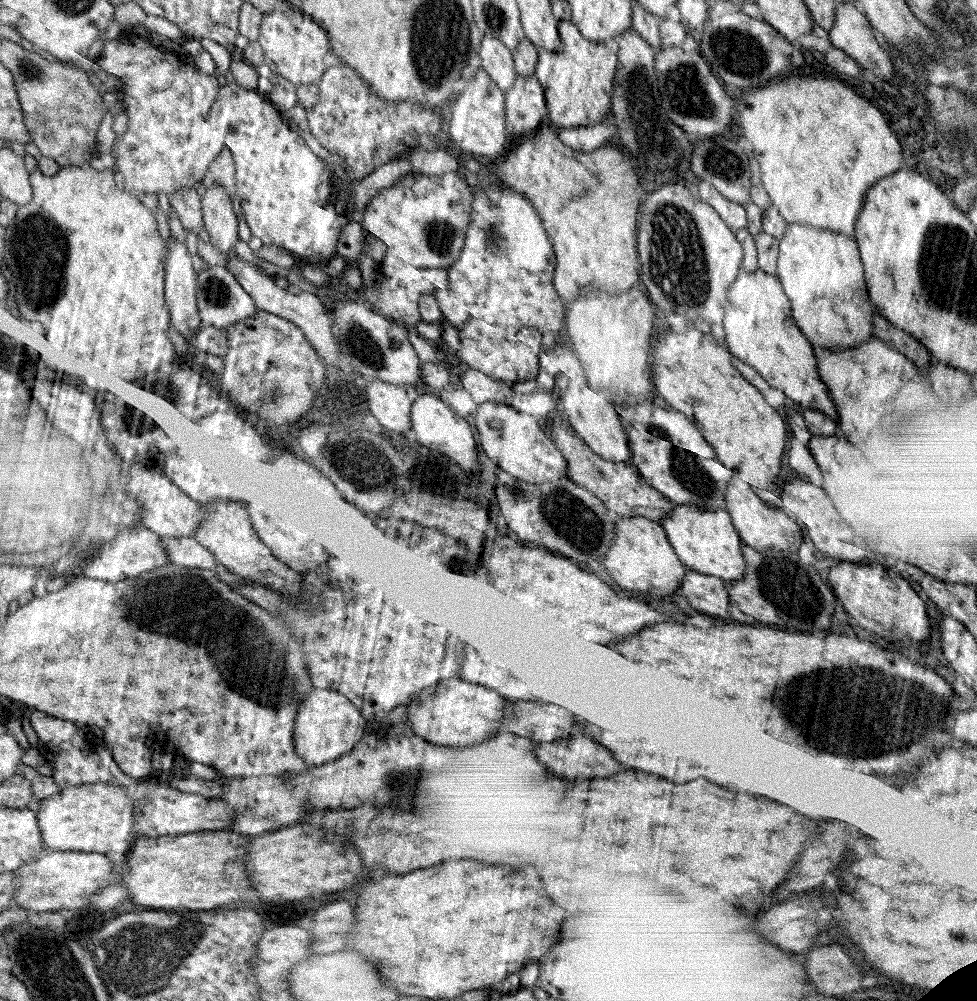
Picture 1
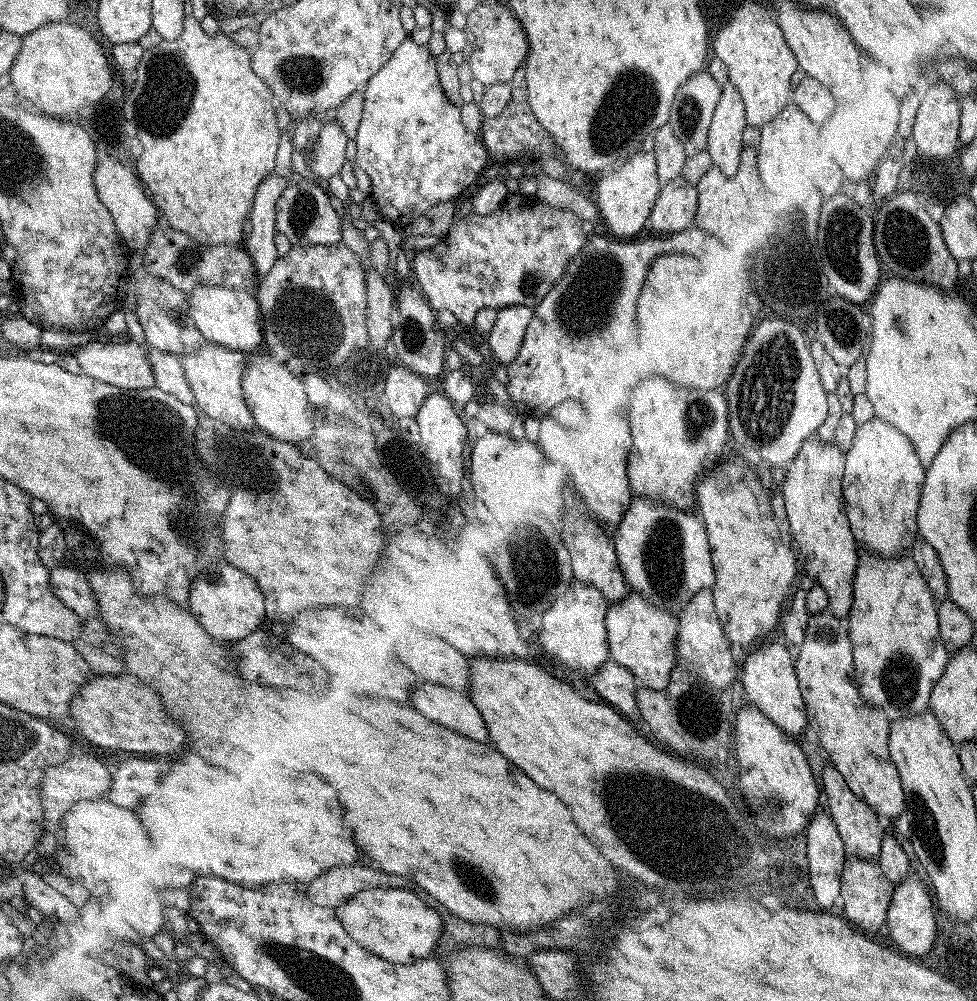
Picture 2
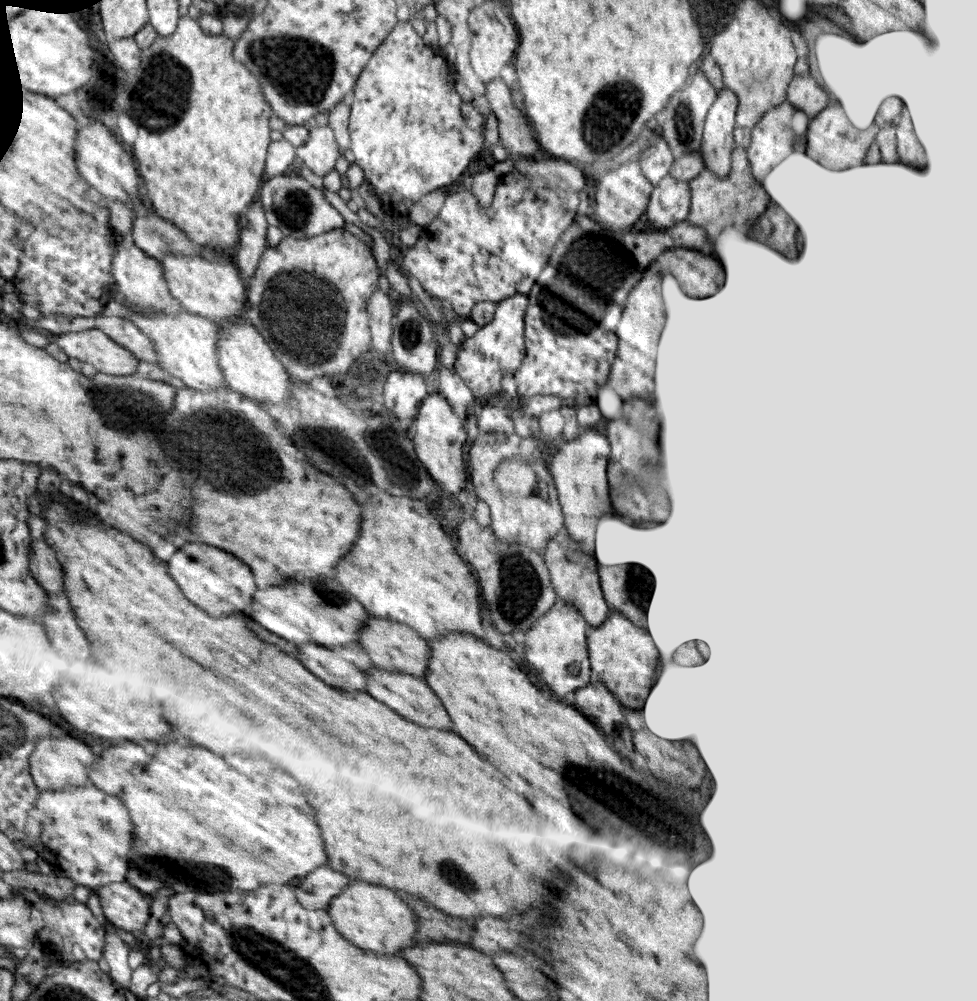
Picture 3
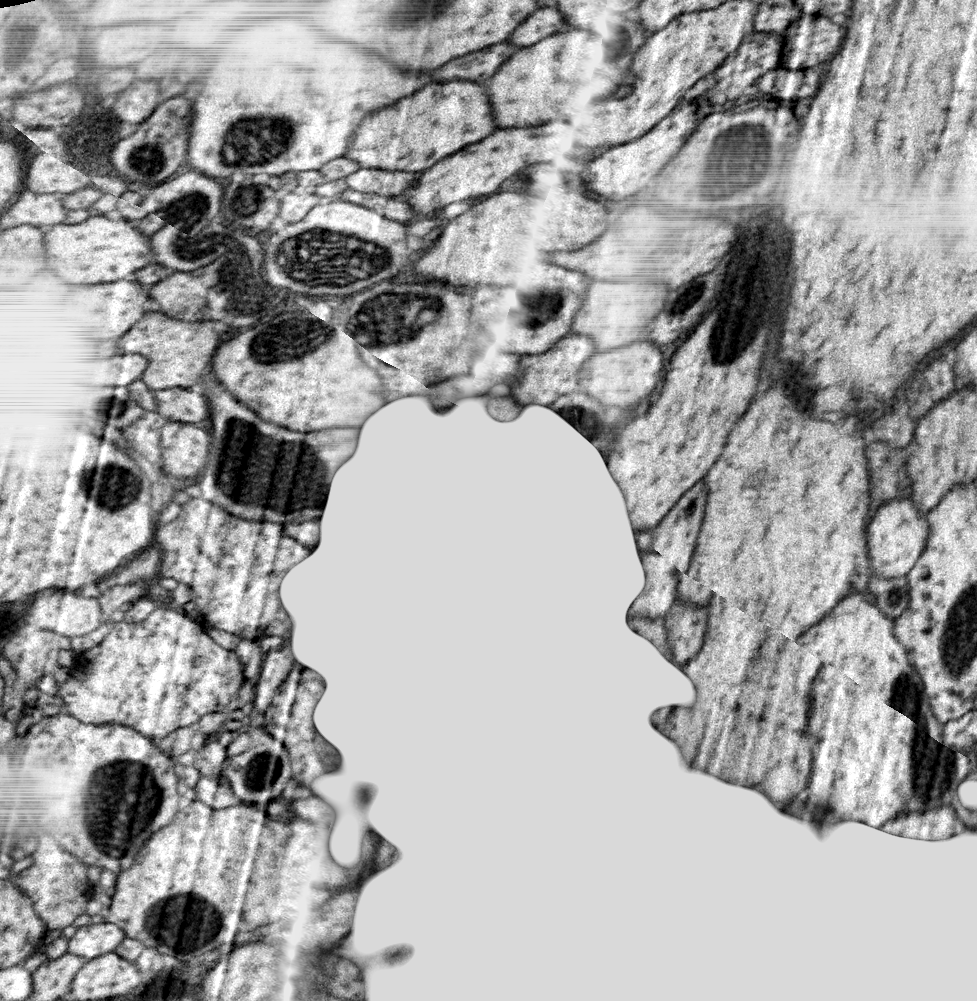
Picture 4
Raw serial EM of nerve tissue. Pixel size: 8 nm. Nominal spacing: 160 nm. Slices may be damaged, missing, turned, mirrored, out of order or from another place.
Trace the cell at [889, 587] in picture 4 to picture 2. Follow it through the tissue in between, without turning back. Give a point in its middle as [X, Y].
[335, 888]

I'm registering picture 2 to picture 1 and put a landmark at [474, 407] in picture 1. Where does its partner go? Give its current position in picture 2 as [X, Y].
[483, 419]

